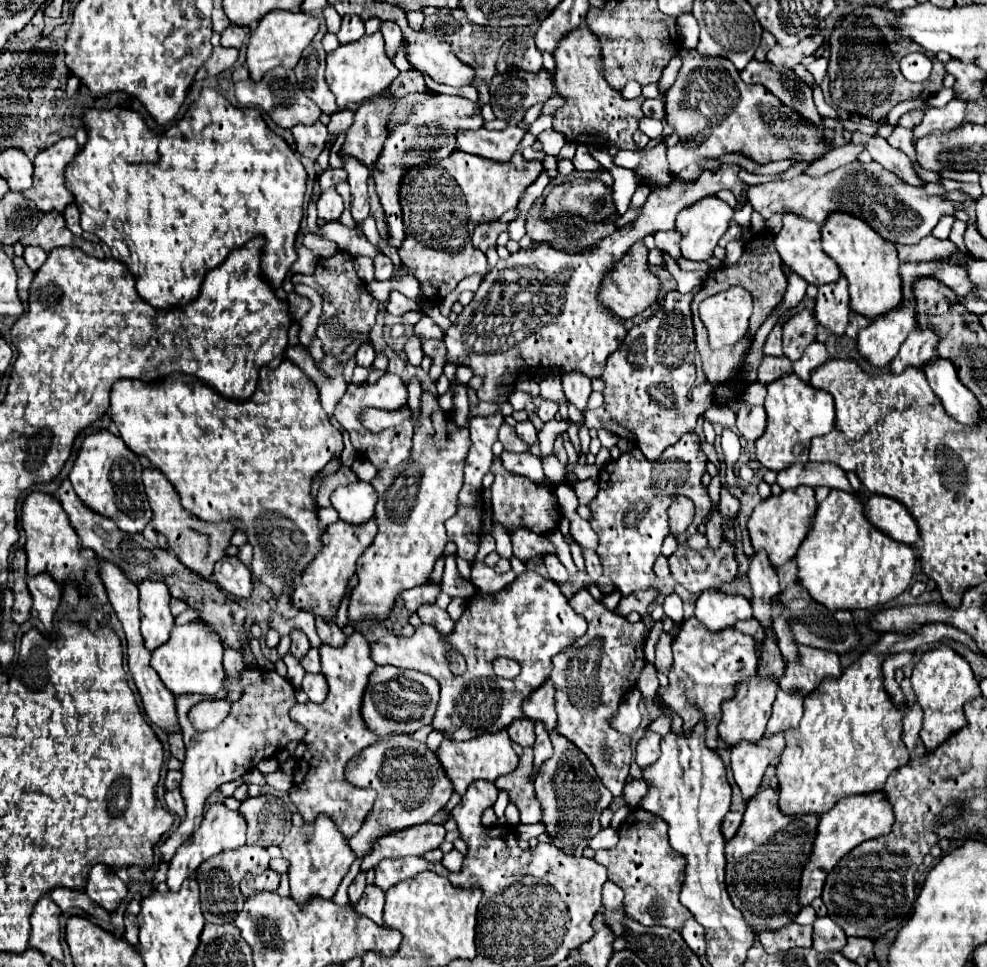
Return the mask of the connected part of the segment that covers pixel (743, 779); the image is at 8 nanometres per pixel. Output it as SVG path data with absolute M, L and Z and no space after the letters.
M778 733L770 739L762 739L758 743L738 743L732 749L732 773L734 781L742 791L744 801L756 795L764 771L772 759L776 759L784 751L784 733Z

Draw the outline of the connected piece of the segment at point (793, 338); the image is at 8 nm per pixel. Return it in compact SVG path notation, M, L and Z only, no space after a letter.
M800 311L798 315L790 317L782 325L782 351L790 361L798 361L804 353L804 349L814 341L816 337L816 317L814 311Z

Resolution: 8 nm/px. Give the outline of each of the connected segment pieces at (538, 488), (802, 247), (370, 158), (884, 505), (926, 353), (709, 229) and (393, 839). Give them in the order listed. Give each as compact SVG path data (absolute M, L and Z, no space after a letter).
M498 457L492 461L490 471L496 475L496 479L490 487L490 491L492 491L492 509L494 509L492 519L494 519L494 523L500 523L506 529L506 533L512 533L518 527L524 527L524 529L530 529L538 535L546 535L546 533L550 533L558 527L562 515L560 515L560 505L558 505L558 497L554 493L554 487L550 491L550 487L542 487L542 485L532 483L526 477L508 473L502 467Z
M784 213L784 227L774 237L774 245L782 257L782 263L790 269L790 273L800 275L808 285L822 287L828 283L836 283L836 279L840 277L836 263L820 247L820 227L814 221L802 219L794 213Z
M376 97L364 103L356 115L354 123L346 133L338 157L354 157L362 165L370 167L382 151L386 139L386 121L392 111L392 103L386 97Z
M870 495L864 505L864 513L868 515L868 519L872 519L874 527L880 527L884 531L884 535L892 535L892 539L908 545L918 543L920 533L916 521L902 503L884 495Z
M914 329L904 345L900 347L900 353L890 363L890 373L898 375L900 371L908 367L922 369L928 365L928 361L936 359L936 341L938 337L928 329Z
M716 195L704 197L694 205L682 209L676 217L676 231L680 231L680 251L684 259L706 261L714 247L726 233L734 209Z
M434 823L416 825L404 831L388 833L376 839L372 853L362 861L360 869L368 873L370 869L374 869L376 863L380 863L380 859L402 859L408 855L422 857L424 853L438 849L440 843L444 841L444 835L446 835L446 829Z

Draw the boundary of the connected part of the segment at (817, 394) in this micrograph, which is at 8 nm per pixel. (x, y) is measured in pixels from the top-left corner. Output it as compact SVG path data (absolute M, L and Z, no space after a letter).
M794 373L768 385L764 407L768 413L768 427L756 441L756 459L776 473L784 471L784 467L790 467L792 463L806 463L812 437L826 435L836 425L832 395L806 385Z

